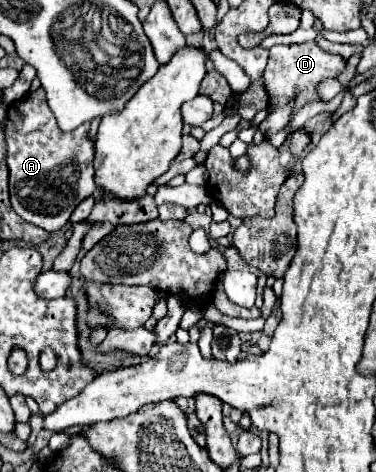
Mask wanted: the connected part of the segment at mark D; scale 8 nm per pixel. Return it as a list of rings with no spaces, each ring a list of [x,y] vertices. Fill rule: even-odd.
[[[302,42],[302,44],[288,44],[288,46],[272,46],[268,50],[268,64],[264,70],[266,92],[270,102],[276,106],[288,104],[294,92],[298,92],[294,100],[294,112],[300,110],[308,100],[318,100],[316,86],[326,78],[336,78],[346,68],[346,60],[338,54],[324,52],[316,42]]]

